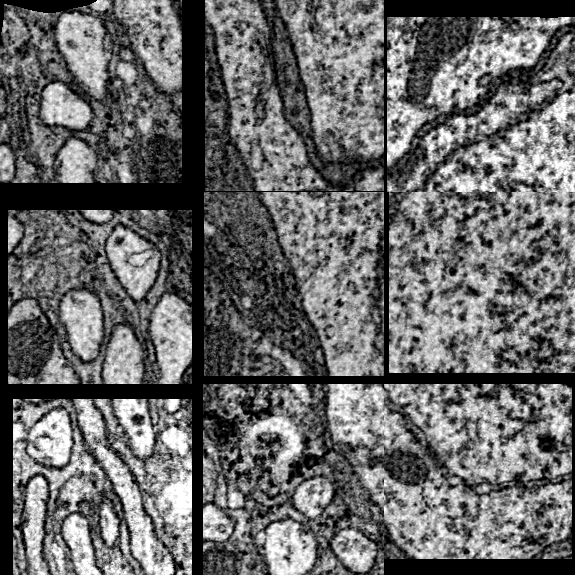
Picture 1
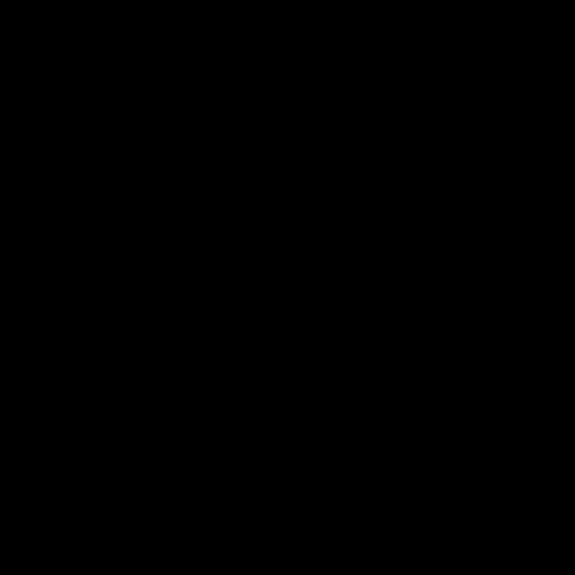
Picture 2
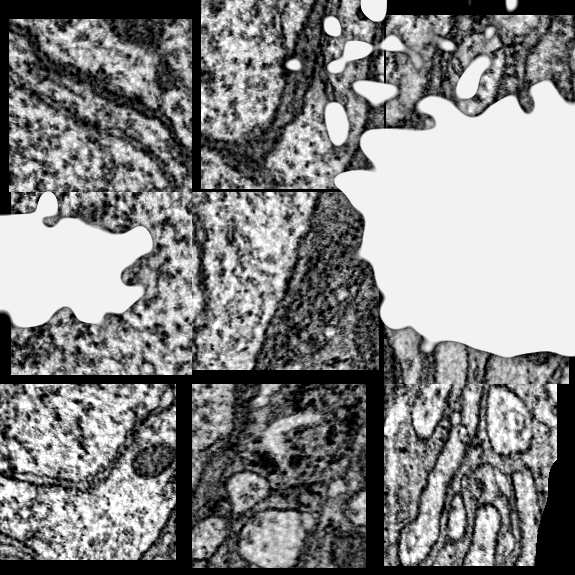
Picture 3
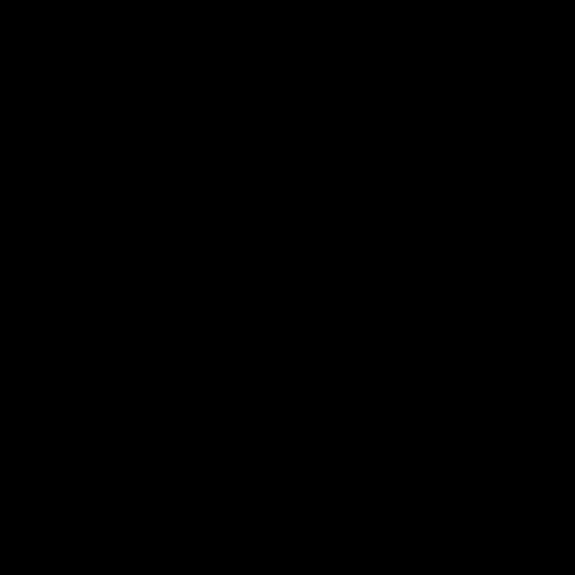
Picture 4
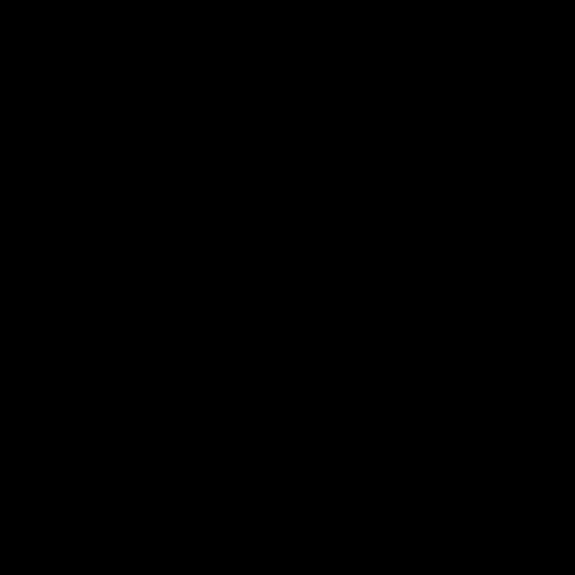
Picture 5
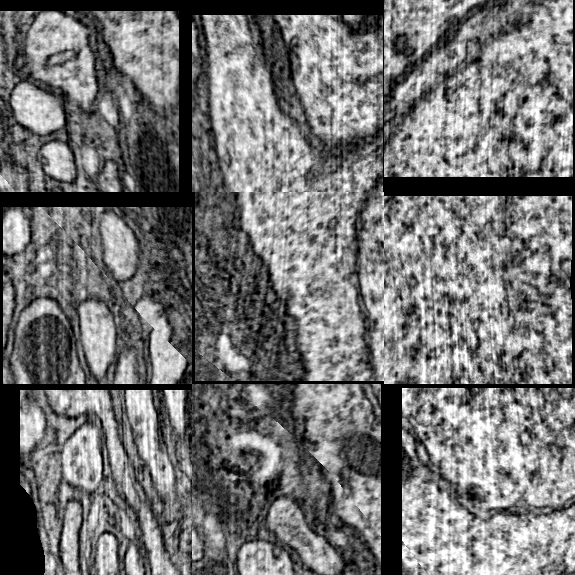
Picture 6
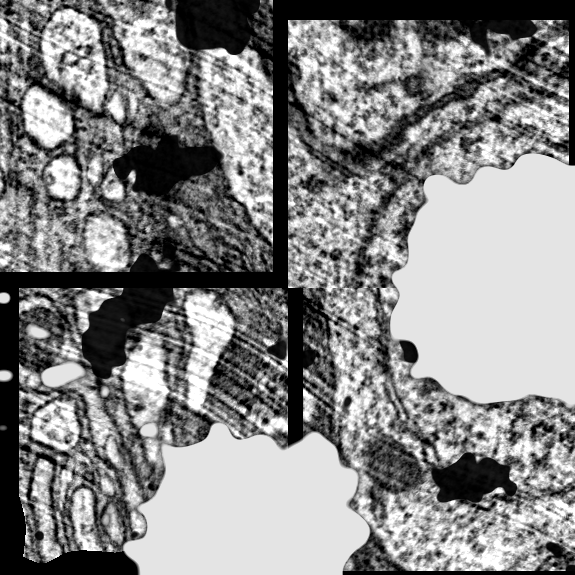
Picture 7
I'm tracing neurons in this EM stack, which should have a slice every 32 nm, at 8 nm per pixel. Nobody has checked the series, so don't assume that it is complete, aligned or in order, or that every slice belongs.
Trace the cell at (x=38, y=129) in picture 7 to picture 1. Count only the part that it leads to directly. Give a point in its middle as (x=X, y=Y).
(x=60, y=107)

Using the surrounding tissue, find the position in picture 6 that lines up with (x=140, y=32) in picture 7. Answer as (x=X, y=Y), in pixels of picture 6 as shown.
(x=132, y=33)

